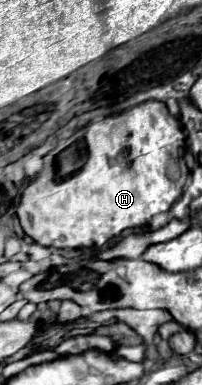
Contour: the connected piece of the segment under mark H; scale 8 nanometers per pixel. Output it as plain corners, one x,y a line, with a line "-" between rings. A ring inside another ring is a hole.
146,101
124,113
106,117
92,123
72,137
58,141
58,145
44,157
42,171
28,183
22,191
16,215
20,225
34,243
42,247
56,249
84,249
102,247
112,237
118,237
124,229
144,227
156,213
166,213
182,195
186,183
186,167
180,163
180,151
184,149
184,133
180,123
168,113
166,105
160,101
-
142,137
136,145
136,165
128,159
128,139

